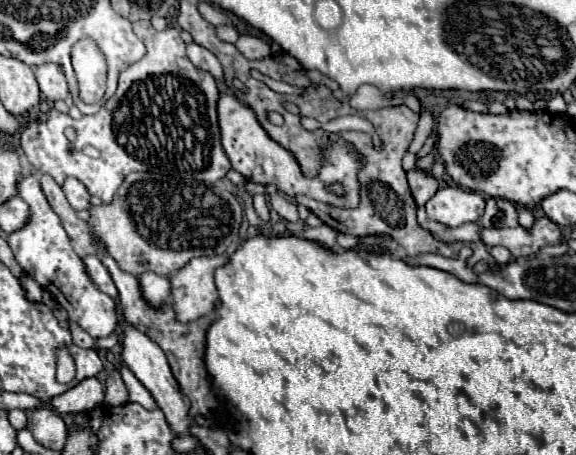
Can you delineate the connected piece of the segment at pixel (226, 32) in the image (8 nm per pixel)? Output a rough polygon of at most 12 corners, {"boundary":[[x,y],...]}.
{"boundary":[[227,25],[215,27],[221,41],[235,43],[239,33]]}

